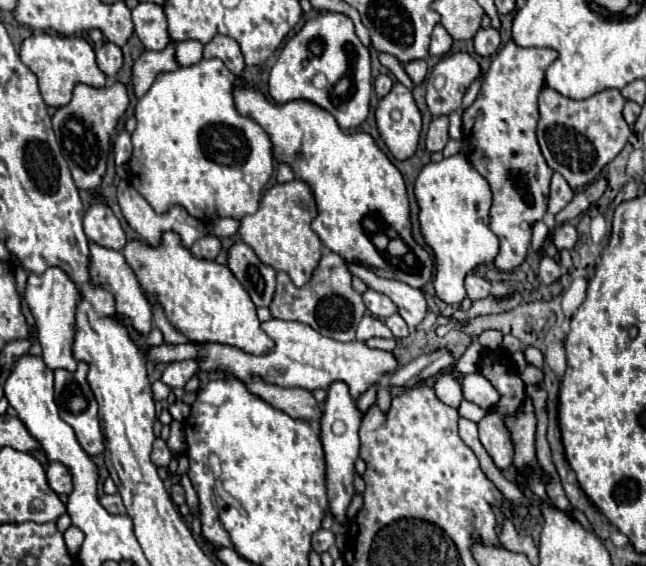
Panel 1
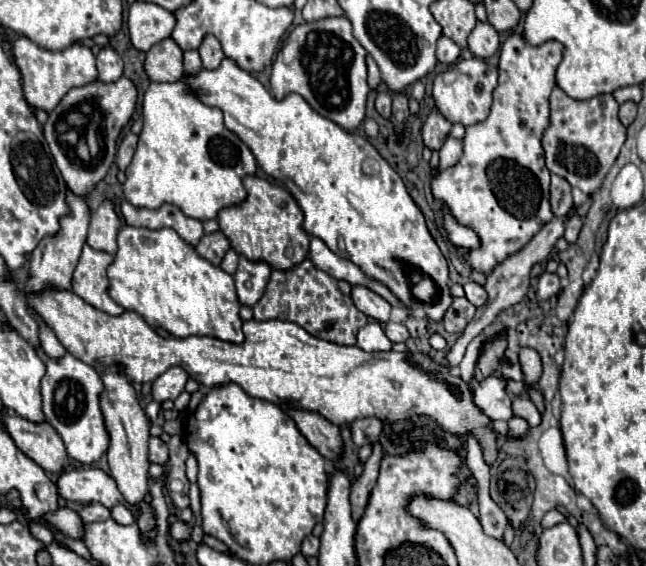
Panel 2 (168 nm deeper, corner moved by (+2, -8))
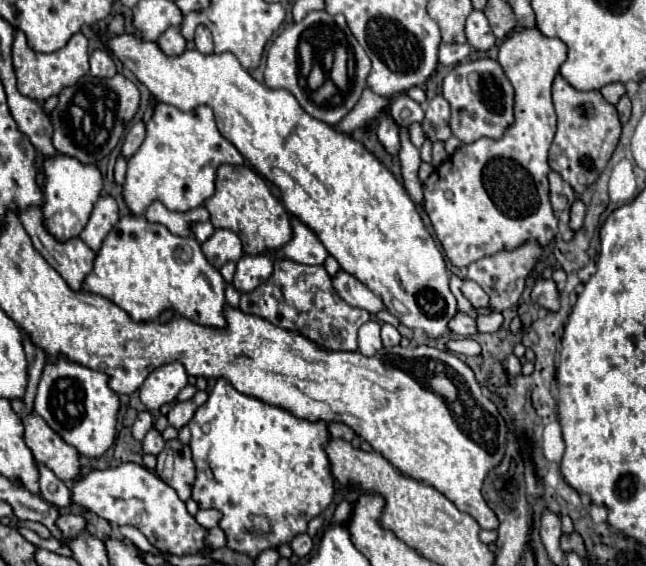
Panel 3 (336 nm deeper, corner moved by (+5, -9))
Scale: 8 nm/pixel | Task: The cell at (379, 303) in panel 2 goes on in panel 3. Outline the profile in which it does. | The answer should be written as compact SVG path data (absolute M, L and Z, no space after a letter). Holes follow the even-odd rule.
M339 269L339 271L331 277L331 281L333 281L333 287L335 287L337 295L339 295L345 303L349 303L349 305L353 305L353 307L359 307L359 309L365 309L365 311L369 311L371 315L375 315L375 313L379 313L379 311L383 309L383 301L381 301L379 297L375 297L373 291L369 291L361 281L357 281L357 279L355 279L353 275L349 275L347 271Z

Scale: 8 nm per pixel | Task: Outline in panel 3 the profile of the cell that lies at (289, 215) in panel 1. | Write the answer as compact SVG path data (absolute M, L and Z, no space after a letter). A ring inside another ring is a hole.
M221 165L215 177L215 193L203 205L211 213L215 229L229 229L241 235L243 251L249 255L259 255L263 251L275 253L293 235L287 209L271 195L265 179L247 165Z

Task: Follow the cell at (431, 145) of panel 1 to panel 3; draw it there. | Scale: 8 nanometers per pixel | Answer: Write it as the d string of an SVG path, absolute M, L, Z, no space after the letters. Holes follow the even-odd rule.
M435 95L425 109L425 121L423 121L423 131L433 143L447 141L451 137L449 117L451 117L449 103L445 101L443 95Z

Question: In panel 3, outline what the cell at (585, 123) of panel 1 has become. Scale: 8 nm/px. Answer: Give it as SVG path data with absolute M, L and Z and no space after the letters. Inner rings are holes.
M557 75L553 83L553 103L557 111L557 133L549 149L549 167L557 171L575 193L583 193L587 185L595 183L615 151L621 135L617 109L607 103L599 91L577 91L561 75ZM581 175L585 175L585 183L579 181Z

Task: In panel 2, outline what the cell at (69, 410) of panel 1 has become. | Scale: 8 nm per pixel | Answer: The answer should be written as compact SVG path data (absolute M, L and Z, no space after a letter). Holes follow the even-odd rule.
M41 348L36 349L38 356L46 362L46 376L42 378L42 410L52 424L52 428L62 438L70 458L92 464L108 450L108 432L104 428L102 412L98 406L98 394L102 390L102 380L98 372L84 364L82 360L66 354L60 360L50 360Z

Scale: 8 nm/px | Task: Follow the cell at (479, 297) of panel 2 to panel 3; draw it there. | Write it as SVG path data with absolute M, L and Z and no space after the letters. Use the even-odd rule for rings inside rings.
M465 279L463 281L463 287L461 287L461 293L471 301L471 305L475 309L481 309L481 307L487 307L489 305L489 295L475 281Z

